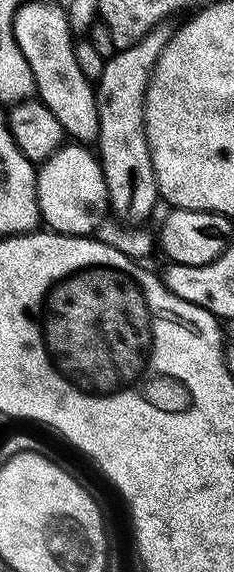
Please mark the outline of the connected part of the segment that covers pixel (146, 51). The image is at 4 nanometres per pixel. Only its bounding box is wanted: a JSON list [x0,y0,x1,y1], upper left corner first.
[95,22,172,226]

